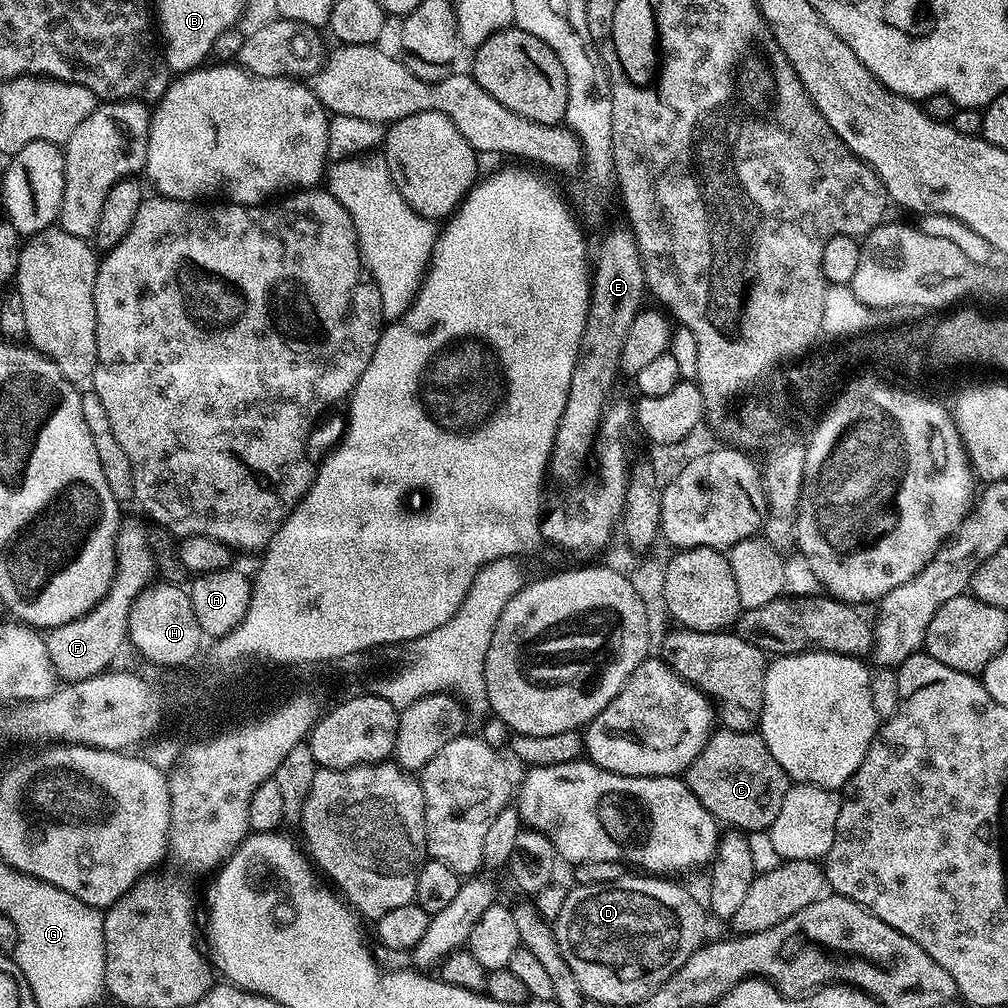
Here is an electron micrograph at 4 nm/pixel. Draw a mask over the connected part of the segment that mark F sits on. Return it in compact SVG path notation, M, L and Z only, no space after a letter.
M125 515L120 521L120 529L116 532L116 573L107 594L85 616L47 633L48 653L63 681L85 680L109 671L115 665L112 663L116 655L123 650L124 644L126 648L129 643L128 623L140 597L153 583L152 575L156 572L156 556L152 553L152 540L148 537L149 525L141 520Z

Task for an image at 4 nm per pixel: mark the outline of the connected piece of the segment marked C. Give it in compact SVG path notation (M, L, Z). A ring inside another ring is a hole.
M725 727L708 737L682 779L717 822L745 834L771 828L790 787L787 774L774 762L759 731L735 732Z

